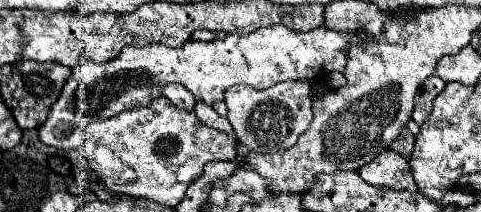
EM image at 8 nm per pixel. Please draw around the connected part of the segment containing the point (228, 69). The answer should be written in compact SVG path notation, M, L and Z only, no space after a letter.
M267 26L247 36L227 34L223 40L213 42L189 40L181 50L163 44L127 44L111 62L97 64L87 60L71 70L59 100L51 106L49 118L39 126L39 138L49 146L77 150L83 146L85 130L91 122L107 120L123 110L149 106L171 82L183 84L197 100L213 104L223 100L225 90L233 84L263 90L283 80L315 80L323 72L343 72L347 48L353 42L357 42L355 36L327 30L325 26L309 32L295 32L287 26Z

